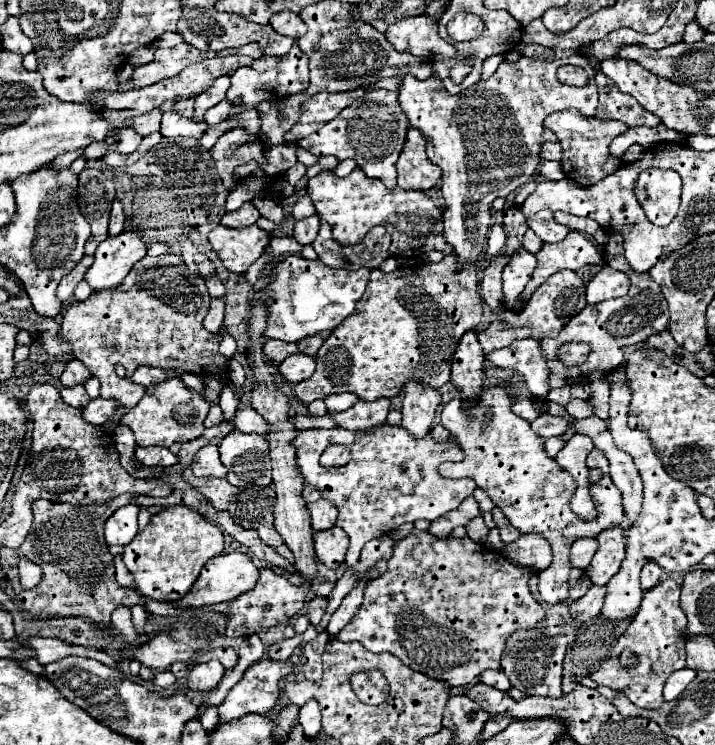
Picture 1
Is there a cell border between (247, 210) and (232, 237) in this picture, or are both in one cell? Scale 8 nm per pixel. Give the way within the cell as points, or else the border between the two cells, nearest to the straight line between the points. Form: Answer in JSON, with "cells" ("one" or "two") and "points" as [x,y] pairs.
{"cells":"two","points":[[220,225],[228,228],[245,228],[246,226],[253,226],[256,223]]}

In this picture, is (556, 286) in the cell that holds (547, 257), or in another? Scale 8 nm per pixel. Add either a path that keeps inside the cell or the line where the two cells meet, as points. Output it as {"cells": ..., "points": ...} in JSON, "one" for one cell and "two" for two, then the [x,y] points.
{"cells":"two","points":[[524,304],[556,272],[565,269],[576,271]]}

